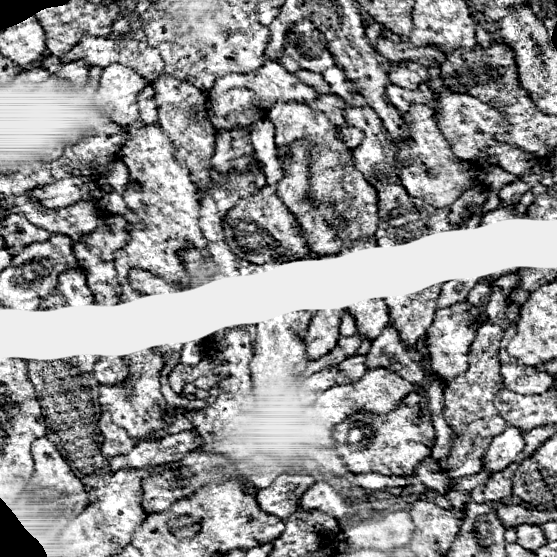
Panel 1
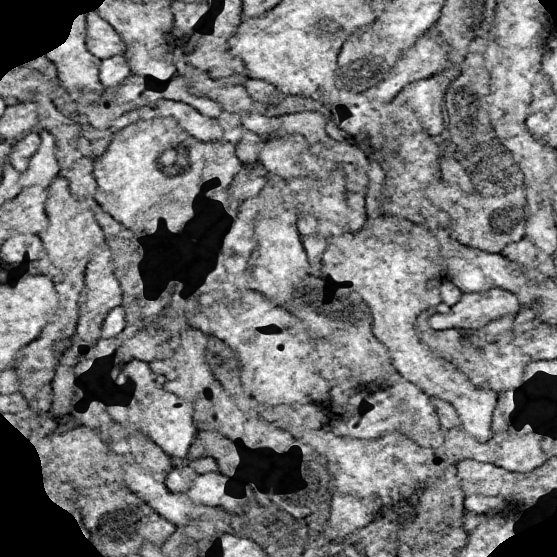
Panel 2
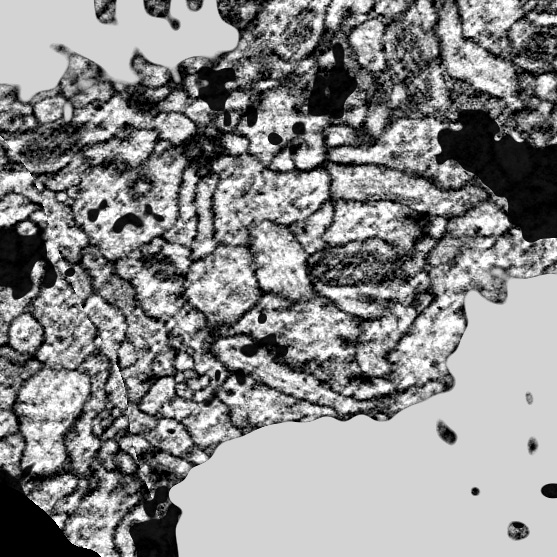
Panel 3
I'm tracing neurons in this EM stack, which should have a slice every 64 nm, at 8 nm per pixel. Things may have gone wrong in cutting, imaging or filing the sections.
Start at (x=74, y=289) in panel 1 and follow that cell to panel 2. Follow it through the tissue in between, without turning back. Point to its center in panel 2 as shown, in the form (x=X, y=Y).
(x=452, y=172)

